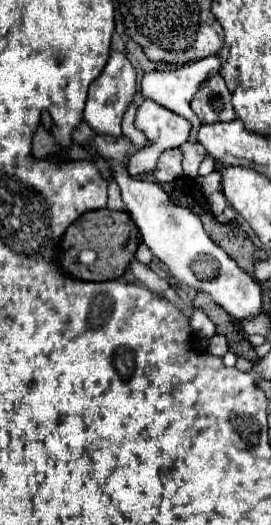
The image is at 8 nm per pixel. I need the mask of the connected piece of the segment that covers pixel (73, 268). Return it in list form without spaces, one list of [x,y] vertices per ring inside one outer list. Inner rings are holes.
[[[106,208],[86,212],[66,230],[66,234],[62,238],[60,264],[62,264],[64,272],[68,272],[70,276],[74,276],[78,280],[92,280],[92,282],[116,280],[124,274],[124,270],[134,260],[138,244],[140,244],[140,232],[138,232],[136,224],[132,222],[132,218],[126,216],[126,212],[112,212],[112,210],[106,210]],[[82,250],[94,250],[98,254],[96,262],[90,264],[90,266],[82,264],[78,260],[78,254]]]

